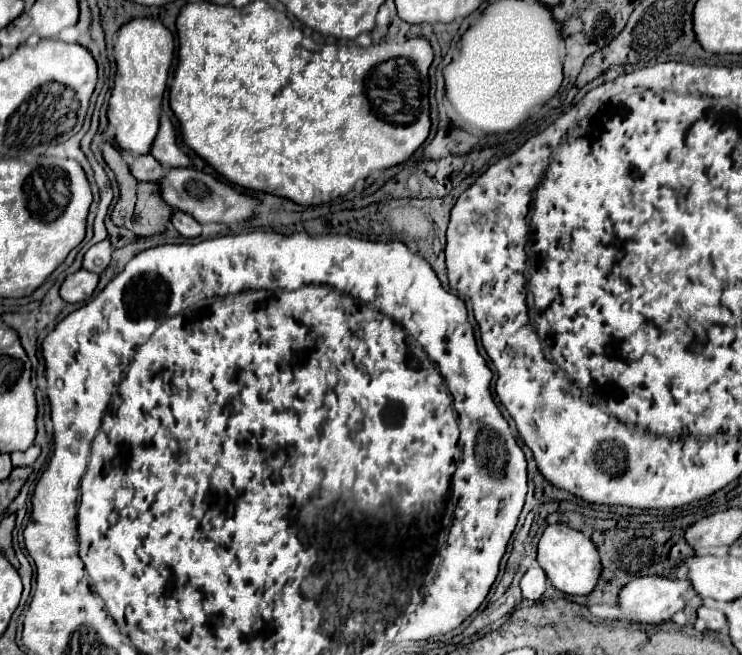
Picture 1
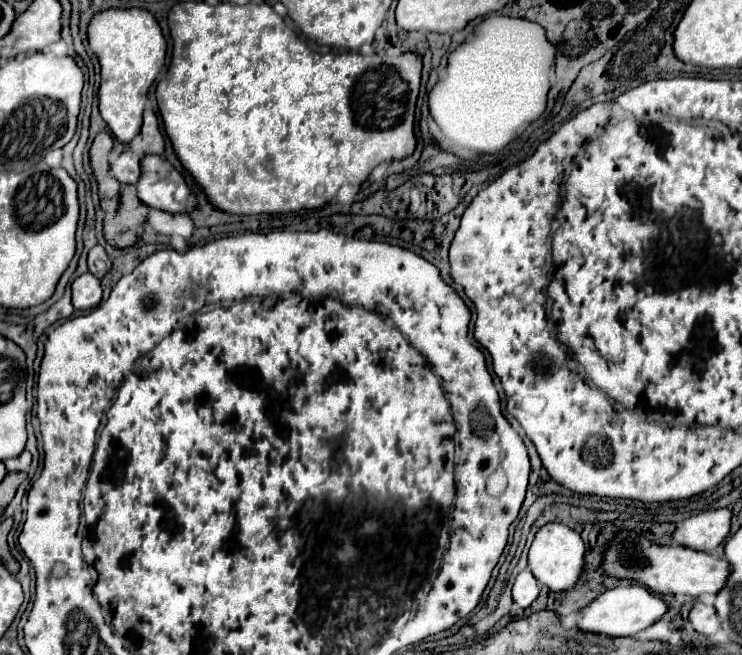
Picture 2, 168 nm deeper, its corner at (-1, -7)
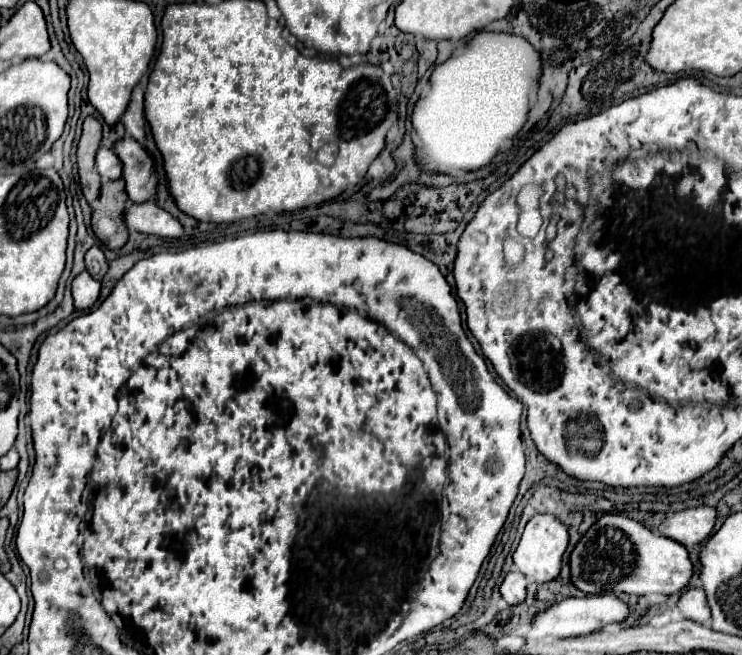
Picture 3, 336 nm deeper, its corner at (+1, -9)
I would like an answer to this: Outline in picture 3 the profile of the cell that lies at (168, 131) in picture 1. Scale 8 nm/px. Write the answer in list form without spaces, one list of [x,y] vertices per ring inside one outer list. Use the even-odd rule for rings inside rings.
[[[146,77],[134,87],[132,101],[122,115],[122,123],[126,127],[126,133],[134,137],[136,141],[144,141],[144,129],[146,129],[146,119],[144,119],[144,89],[146,89]]]

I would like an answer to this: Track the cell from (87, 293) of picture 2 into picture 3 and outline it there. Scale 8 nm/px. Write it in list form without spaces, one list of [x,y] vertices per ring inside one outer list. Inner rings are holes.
[[[82,271],[74,277],[72,281],[72,297],[74,297],[74,307],[78,311],[90,309],[100,295],[100,281],[92,279],[88,271]]]

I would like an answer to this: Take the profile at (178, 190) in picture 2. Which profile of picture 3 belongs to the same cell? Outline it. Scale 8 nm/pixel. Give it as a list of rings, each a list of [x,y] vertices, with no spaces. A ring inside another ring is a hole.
[[[124,137],[114,143],[114,153],[122,161],[122,179],[126,181],[126,193],[134,203],[144,203],[154,197],[156,177],[152,173],[152,159],[132,137]]]

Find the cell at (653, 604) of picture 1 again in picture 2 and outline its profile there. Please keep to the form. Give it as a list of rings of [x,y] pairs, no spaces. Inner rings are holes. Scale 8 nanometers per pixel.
[[[620,585],[614,587],[606,593],[602,593],[598,599],[594,599],[584,611],[582,611],[582,621],[576,625],[582,631],[590,631],[590,633],[602,633],[608,637],[632,637],[640,631],[644,631],[646,627],[650,627],[652,623],[656,623],[658,619],[664,617],[664,613],[668,611],[666,601],[652,593],[650,589],[642,587],[642,585]]]

